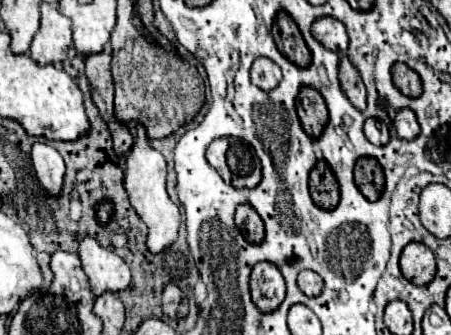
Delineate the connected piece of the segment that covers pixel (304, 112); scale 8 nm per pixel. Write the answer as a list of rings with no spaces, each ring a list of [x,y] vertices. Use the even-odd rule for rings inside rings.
[[[311,86],[301,88],[297,96],[297,114],[309,136],[319,136],[329,118],[323,96]]]

